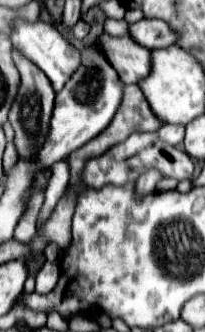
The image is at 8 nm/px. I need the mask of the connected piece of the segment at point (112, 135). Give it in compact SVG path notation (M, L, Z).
M125 85L125 97L121 99L121 109L115 113L113 121L109 123L107 129L103 129L93 141L83 145L81 149L73 151L67 155L69 171L71 171L71 181L73 173L89 161L89 157L97 157L97 153L105 153L105 149L111 149L113 145L125 141L131 133L143 133L143 131L157 131L161 121L151 113L141 89L137 85Z

